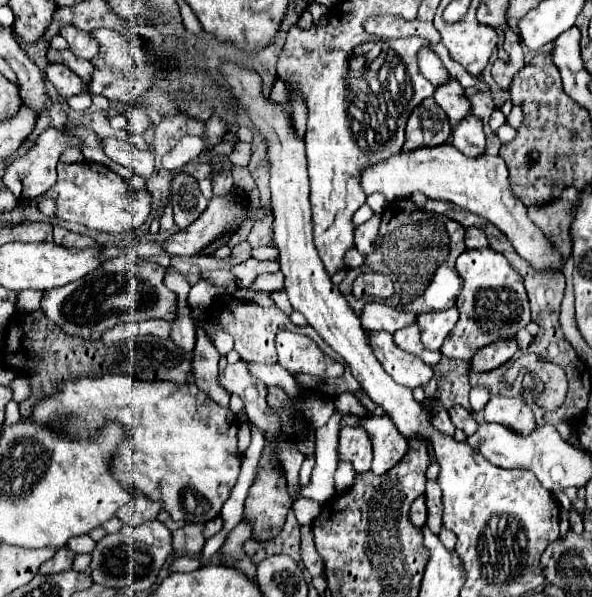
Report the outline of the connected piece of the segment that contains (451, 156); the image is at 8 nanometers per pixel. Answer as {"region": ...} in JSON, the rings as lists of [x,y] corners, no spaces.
{"region":[[[449,142],[437,148],[417,148],[417,152],[401,150],[389,160],[381,160],[377,164],[369,164],[369,168],[363,168],[359,184],[367,196],[381,192],[389,202],[409,198],[415,192],[421,192],[433,200],[453,202],[455,206],[493,222],[511,240],[517,254],[523,256],[533,268],[547,270],[561,264],[561,254],[527,218],[525,204],[513,194],[507,180],[507,166],[501,156],[481,154],[477,158],[469,158],[457,152],[457,148],[453,148]]]}

